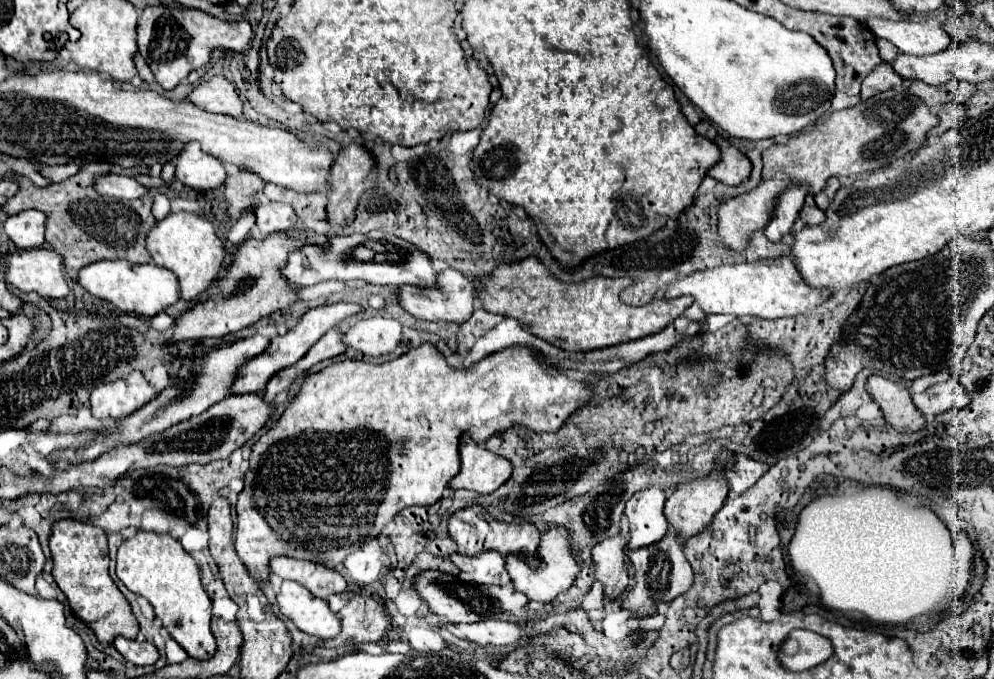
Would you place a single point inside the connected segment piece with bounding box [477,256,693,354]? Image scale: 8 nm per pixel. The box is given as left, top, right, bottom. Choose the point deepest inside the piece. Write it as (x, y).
(577, 318)

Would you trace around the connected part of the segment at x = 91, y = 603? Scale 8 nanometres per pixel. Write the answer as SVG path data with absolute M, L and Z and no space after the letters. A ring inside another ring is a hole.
M61 520L53 524L49 538L51 558L53 558L53 578L57 586L69 600L71 610L87 622L95 632L99 642L113 642L115 636L125 636L129 640L137 638L139 622L135 620L127 598L115 586L109 576L109 548L107 534L93 526L81 524L77 520Z

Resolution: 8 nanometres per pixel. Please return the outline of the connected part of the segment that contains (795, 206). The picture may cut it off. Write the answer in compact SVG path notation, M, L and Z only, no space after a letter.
M791 186L789 190L785 190L781 194L773 220L763 230L765 238L769 238L769 242L781 242L791 232L795 220L799 218L799 210L805 202L805 196L807 196L807 192L803 186Z

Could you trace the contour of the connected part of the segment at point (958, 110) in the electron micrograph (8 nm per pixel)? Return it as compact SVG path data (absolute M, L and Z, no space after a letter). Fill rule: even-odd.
M943 104L935 110L935 114L939 118L939 124L929 132L929 136L941 136L945 130L955 128L965 118L965 110L957 104Z

